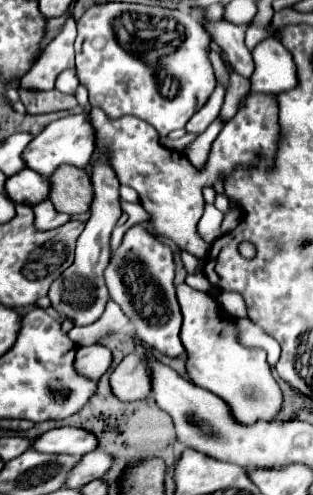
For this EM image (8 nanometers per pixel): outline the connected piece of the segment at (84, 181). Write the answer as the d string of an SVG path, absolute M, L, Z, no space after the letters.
M62 165L58 167L50 181L50 195L48 199L54 203L58 213L66 215L80 215L90 209L92 203L92 183L84 169Z

